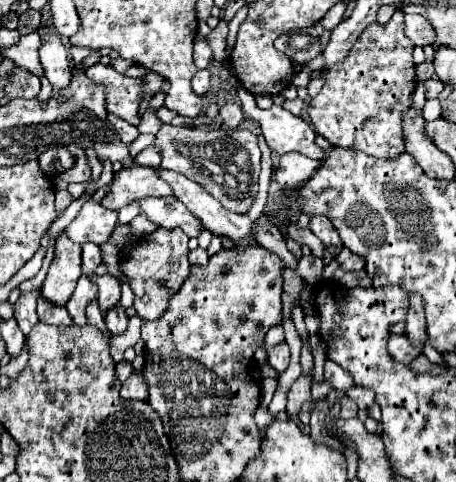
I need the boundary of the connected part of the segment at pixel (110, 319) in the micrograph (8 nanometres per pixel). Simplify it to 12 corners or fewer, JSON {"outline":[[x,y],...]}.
{"outline":[[123,306],[105,314],[105,324],[113,336],[127,330]]}

